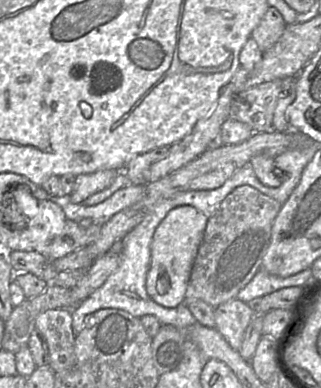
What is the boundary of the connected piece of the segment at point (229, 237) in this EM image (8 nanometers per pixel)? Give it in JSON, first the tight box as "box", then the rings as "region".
{"box":[185,185,282,308],"region":[[[249,185],[239,186],[229,193],[216,213],[208,219],[204,236],[192,267],[185,294],[186,300],[200,299],[216,308],[228,300],[237,298],[239,291],[251,281],[261,268],[263,257],[270,244],[272,224],[281,207],[282,204],[280,202]]]}

